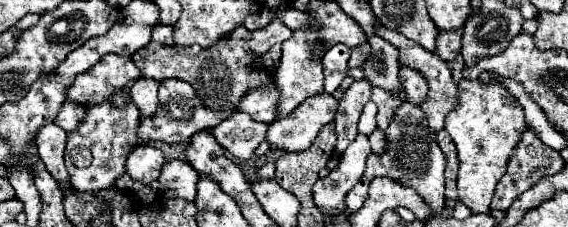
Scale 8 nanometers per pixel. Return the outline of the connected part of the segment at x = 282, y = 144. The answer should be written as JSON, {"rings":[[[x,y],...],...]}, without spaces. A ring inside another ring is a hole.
{"rings":[[[321,92],[303,100],[291,114],[275,120],[267,130],[267,142],[281,152],[303,152],[311,148],[319,130],[333,122],[337,100]]]}

